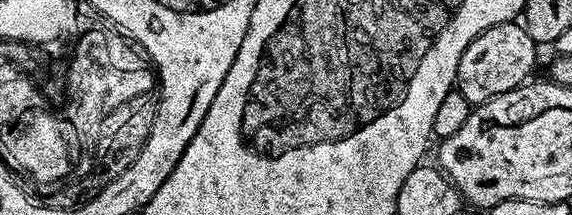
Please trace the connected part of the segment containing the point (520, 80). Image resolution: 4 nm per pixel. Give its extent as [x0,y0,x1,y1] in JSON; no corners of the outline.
[455,21,537,105]

